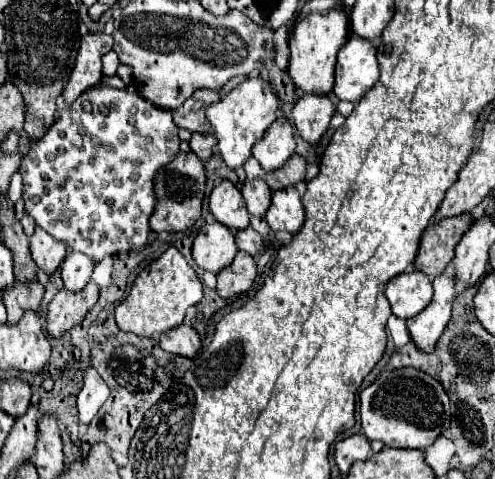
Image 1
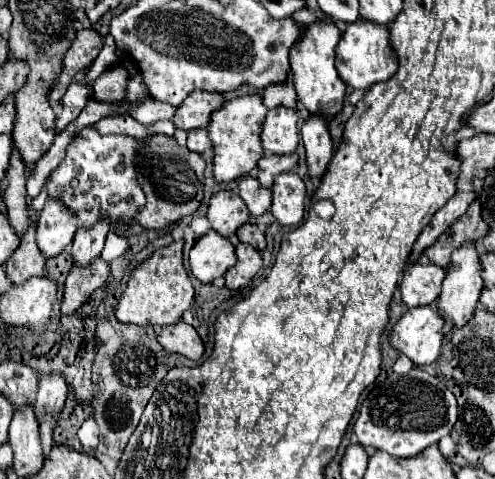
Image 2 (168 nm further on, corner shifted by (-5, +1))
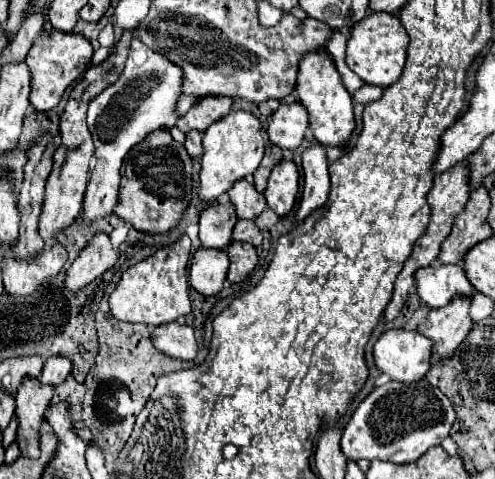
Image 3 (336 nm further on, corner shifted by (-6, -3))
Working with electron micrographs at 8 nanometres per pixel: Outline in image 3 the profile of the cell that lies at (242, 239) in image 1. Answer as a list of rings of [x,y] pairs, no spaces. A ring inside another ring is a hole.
[[[239,220],[235,224],[235,230],[233,230],[233,240],[249,242],[255,248],[259,248],[261,242],[263,242],[263,236],[261,236],[261,230],[255,226],[253,220]]]

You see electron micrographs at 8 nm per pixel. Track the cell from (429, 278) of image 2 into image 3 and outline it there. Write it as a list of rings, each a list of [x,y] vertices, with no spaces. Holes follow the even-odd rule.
[[[433,262],[431,266],[417,270],[415,286],[419,300],[429,308],[447,306],[455,294],[465,294],[465,296],[475,294],[475,288],[469,284],[459,266],[439,264],[439,262]]]

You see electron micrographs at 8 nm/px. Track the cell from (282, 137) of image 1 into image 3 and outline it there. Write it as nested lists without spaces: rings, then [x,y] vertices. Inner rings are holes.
[[[283,100],[269,120],[267,134],[273,146],[279,146],[281,150],[295,150],[303,142],[307,124],[307,110],[303,108],[303,104],[299,100]]]

